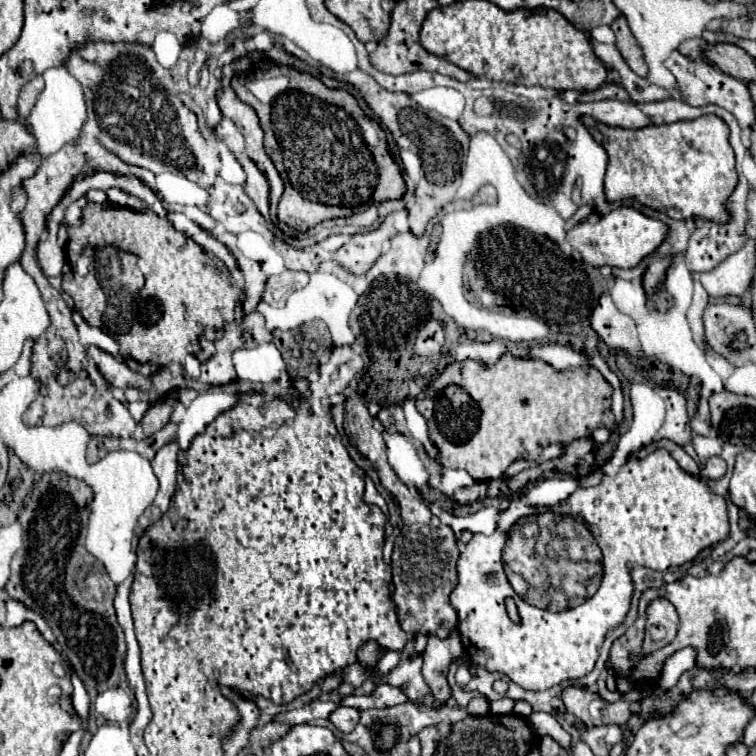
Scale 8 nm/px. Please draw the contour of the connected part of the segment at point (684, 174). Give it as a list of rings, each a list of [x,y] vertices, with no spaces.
[[[702,115],[690,121],[676,121],[664,125],[648,125],[642,129],[620,129],[606,127],[592,117],[580,117],[580,121],[588,127],[590,135],[604,133],[596,139],[608,153],[608,167],[604,177],[604,195],[608,203],[634,199],[654,211],[666,213],[672,219],[688,219],[688,217],[704,217],[714,223],[726,223],[726,201],[736,187],[736,169],[734,169],[734,151],[728,143],[728,125],[716,115]]]

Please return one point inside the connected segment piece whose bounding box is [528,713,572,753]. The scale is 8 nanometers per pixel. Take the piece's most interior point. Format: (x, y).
(545, 724)

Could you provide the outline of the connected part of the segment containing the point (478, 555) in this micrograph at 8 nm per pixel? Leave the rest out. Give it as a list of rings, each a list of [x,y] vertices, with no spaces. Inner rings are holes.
[[[656,449],[644,459],[630,459],[616,477],[604,477],[598,487],[582,489],[578,487],[568,501],[560,503],[558,507],[550,507],[554,513],[560,513],[564,517],[574,517],[578,521],[584,521],[590,527],[590,533],[594,535],[598,547],[604,555],[604,577],[600,583],[600,589],[594,597],[586,599],[580,607],[552,613],[546,609],[538,609],[524,599],[520,599],[512,585],[506,579],[504,565],[502,565],[502,549],[504,549],[504,537],[500,533],[506,533],[516,521],[532,515],[532,509],[524,503],[524,497],[510,501],[510,507],[502,513],[498,521],[498,529],[494,535],[474,535],[470,543],[462,549],[456,571],[458,571],[458,585],[450,593],[450,605],[458,613],[458,631],[464,645],[466,655],[486,667],[488,671],[498,671],[508,675],[516,685],[532,691],[544,691],[550,689],[562,681],[568,679],[580,679],[588,675],[594,669],[594,663],[598,659],[598,649],[602,647],[602,641],[606,633],[614,627],[618,627],[628,609],[632,599],[632,579],[630,579],[630,563],[638,563],[646,569],[666,571],[668,567],[680,567],[686,561],[692,561],[704,547],[716,547],[730,531],[728,527],[728,515],[726,515],[726,501],[710,491],[706,481],[692,477],[680,469],[680,465],[674,461],[674,457],[666,449]],[[506,597],[512,597],[518,605],[522,623],[516,625],[508,613],[506,613]]]

